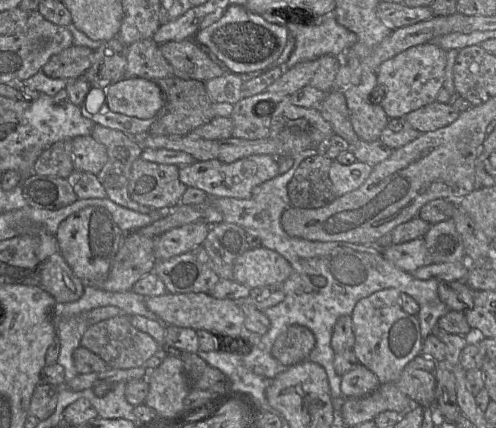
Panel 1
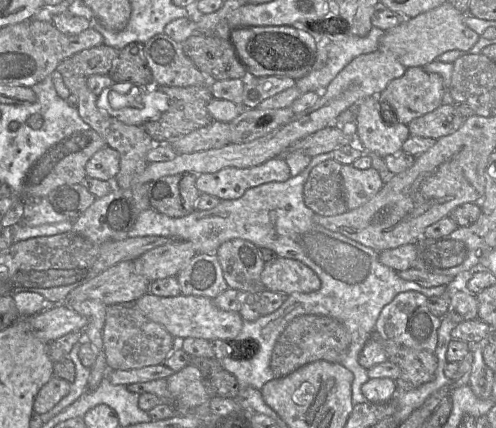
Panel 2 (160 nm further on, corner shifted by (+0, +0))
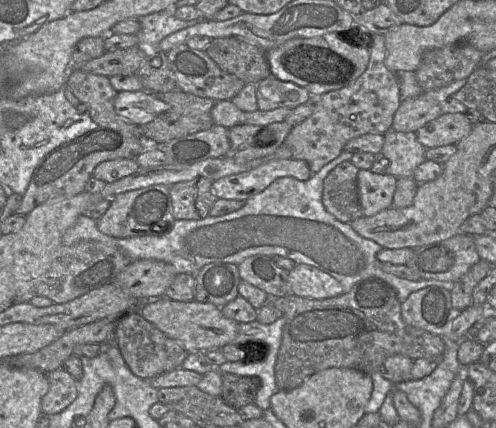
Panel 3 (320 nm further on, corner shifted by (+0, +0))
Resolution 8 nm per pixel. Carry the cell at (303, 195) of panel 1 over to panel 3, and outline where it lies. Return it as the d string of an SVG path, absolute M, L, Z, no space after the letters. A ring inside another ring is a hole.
M350 161L338 164L323 181L322 202L326 210L345 223L363 217L359 200L357 168Z

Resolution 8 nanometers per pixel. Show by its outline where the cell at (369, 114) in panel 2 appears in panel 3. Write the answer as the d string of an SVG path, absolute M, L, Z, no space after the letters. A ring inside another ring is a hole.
M389 130L384 134L381 155L390 161L388 173L399 177L412 177L415 169L426 159L425 148L415 132Z

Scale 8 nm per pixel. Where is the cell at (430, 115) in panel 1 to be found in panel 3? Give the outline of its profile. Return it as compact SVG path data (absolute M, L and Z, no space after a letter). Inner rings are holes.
M442 113L417 130L416 136L425 148L456 145L471 132L472 127L465 114Z

